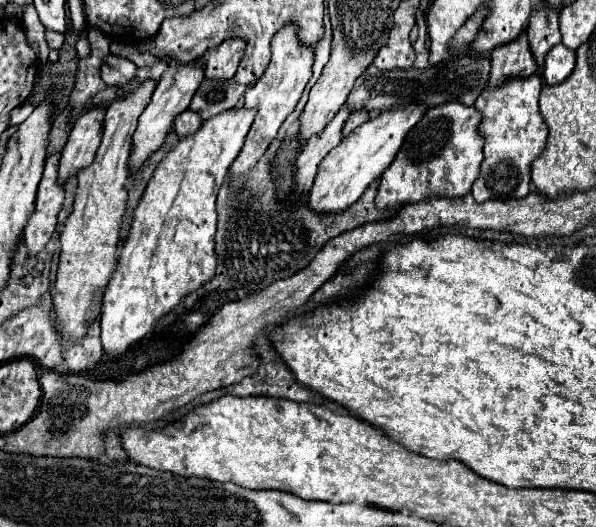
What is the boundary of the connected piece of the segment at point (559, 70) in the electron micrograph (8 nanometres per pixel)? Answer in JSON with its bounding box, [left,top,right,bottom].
[542,44,576,84]

